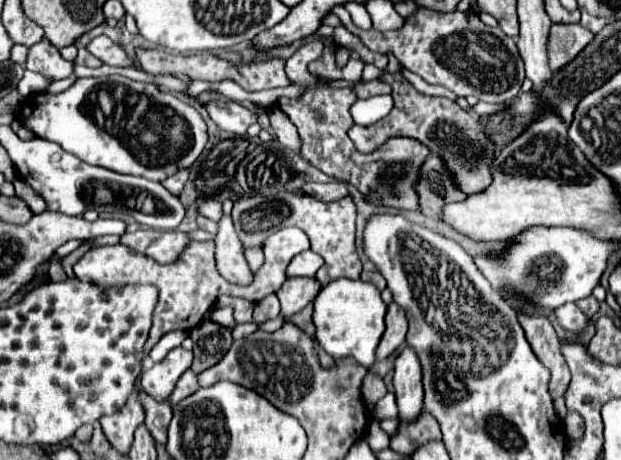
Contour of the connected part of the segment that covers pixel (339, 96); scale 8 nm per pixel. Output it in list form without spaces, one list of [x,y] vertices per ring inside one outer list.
[[[313,39],[301,45],[285,65],[287,77],[291,83],[305,87],[305,95],[299,101],[291,101],[281,97],[277,101],[279,109],[293,121],[301,137],[301,157],[309,161],[313,167],[323,173],[335,177],[337,181],[345,181],[353,185],[367,203],[385,205],[395,209],[413,209],[419,211],[419,195],[415,191],[415,183],[421,177],[421,165],[429,157],[429,149],[417,139],[409,137],[393,137],[387,139],[373,153],[359,153],[351,143],[347,131],[353,127],[353,117],[349,113],[351,105],[357,101],[357,93],[353,89],[329,89],[325,79],[315,79],[315,75],[307,75],[307,65],[323,53],[323,43]]]

